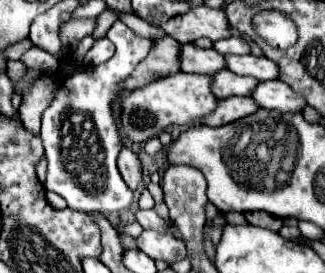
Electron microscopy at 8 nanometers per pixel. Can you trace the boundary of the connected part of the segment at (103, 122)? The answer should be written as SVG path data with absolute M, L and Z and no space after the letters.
M121 20L111 26L106 36L115 44L113 58L97 68L81 68L65 78L41 116L41 140L49 162L45 188L63 196L73 210L97 210L101 214L129 210L133 204L133 192L123 182L115 164L121 138L111 114L111 102L119 94L121 80L133 72L151 48L149 38L137 36Z

